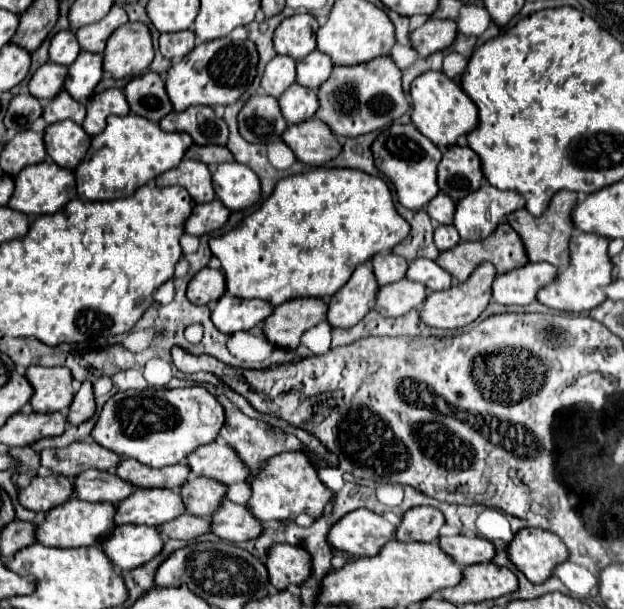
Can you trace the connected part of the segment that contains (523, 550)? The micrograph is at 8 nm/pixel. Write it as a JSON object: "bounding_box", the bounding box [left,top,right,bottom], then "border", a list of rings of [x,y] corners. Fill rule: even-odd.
{"bounding_box":[506,528,568,584],"border":[[[522,528],[506,546],[508,560],[534,584],[544,582],[552,568],[568,558],[564,542],[540,528]]]}

